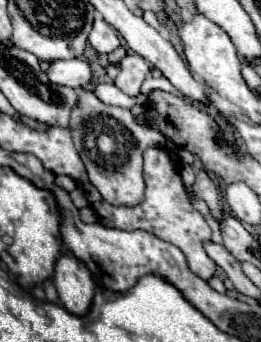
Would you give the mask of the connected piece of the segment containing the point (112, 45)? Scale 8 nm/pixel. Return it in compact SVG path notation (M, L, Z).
M95 16L95 22L93 22L93 30L89 34L89 42L91 46L97 50L97 52L103 52L103 54L111 54L113 50L119 48L119 36L117 36L117 30L111 28L109 24L105 24L103 16Z

